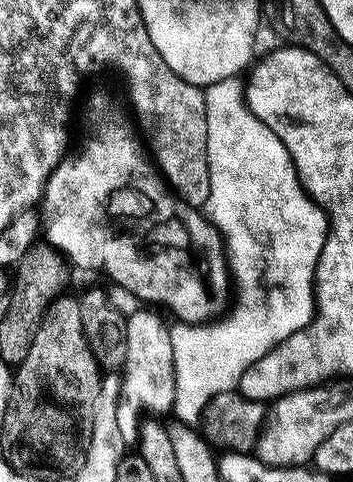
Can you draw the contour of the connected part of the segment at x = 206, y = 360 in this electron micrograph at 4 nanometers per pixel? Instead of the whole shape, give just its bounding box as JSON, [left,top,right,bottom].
[169,92,329,424]

